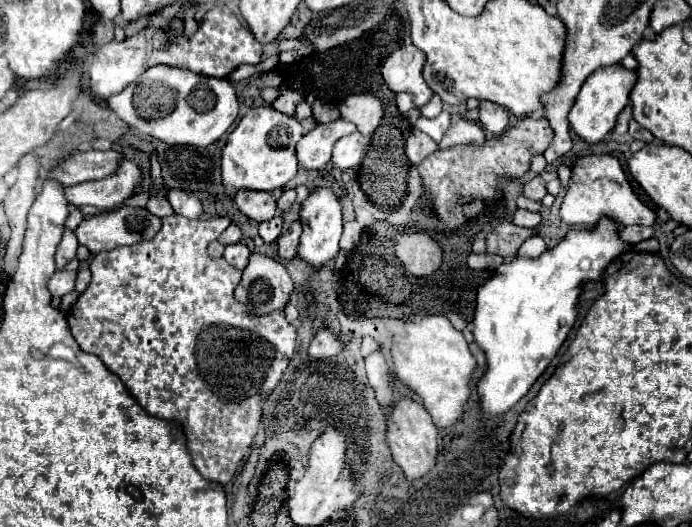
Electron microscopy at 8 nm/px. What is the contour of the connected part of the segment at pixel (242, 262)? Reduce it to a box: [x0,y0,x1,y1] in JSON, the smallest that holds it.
[224,242,250,270]

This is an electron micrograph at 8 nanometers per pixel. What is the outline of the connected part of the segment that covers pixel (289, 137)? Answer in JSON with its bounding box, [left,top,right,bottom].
[222,106,302,196]

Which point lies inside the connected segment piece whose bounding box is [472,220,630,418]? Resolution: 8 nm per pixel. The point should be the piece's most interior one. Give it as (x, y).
(524, 313)

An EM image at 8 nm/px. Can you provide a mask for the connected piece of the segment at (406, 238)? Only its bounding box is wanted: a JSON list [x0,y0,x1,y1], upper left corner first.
[394,230,443,276]

